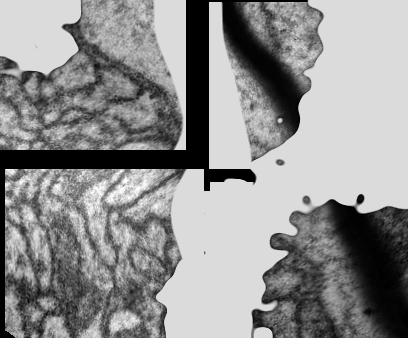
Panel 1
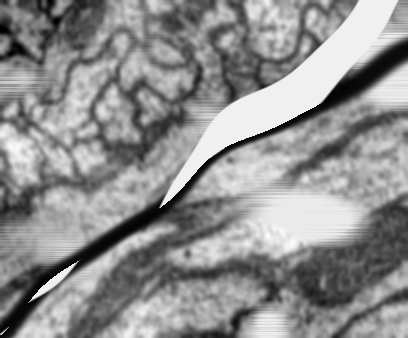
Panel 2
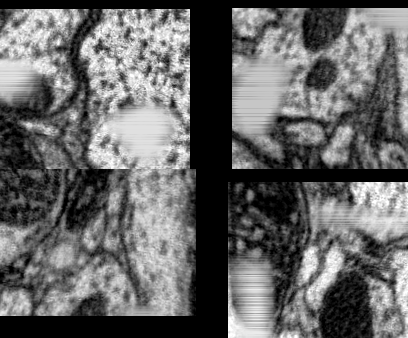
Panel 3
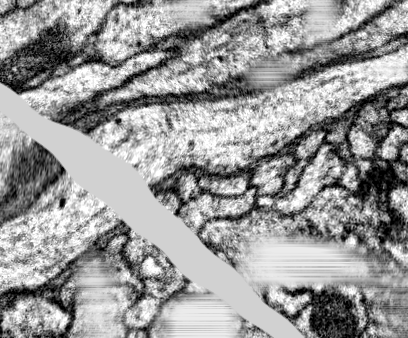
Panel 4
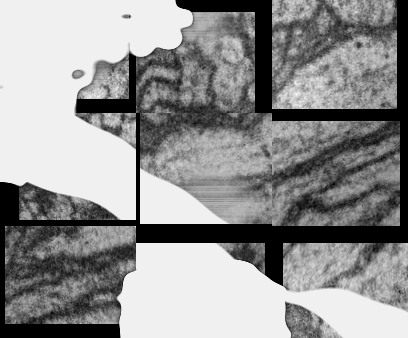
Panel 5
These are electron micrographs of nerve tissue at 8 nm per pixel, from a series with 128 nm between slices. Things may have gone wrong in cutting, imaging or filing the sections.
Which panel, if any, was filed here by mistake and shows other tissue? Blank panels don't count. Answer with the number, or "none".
3

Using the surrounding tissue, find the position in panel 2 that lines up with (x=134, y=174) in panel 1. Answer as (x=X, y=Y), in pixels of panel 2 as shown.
(x=115, y=112)

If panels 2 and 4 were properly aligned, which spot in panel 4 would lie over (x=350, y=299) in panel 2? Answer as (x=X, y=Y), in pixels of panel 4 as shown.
(x=61, y=5)

